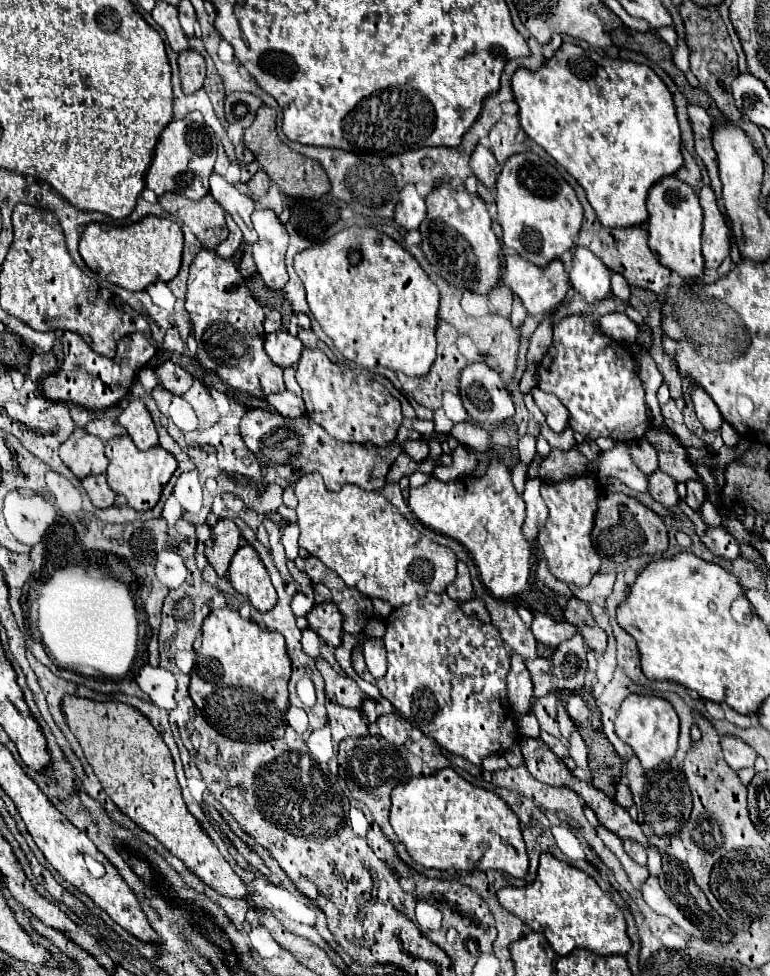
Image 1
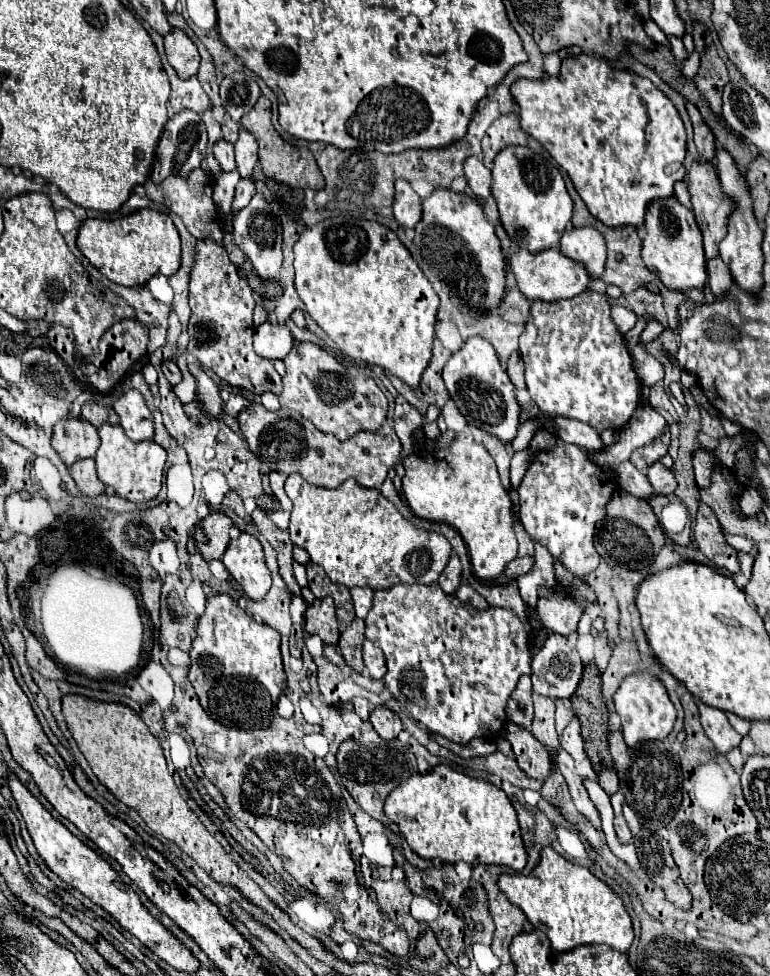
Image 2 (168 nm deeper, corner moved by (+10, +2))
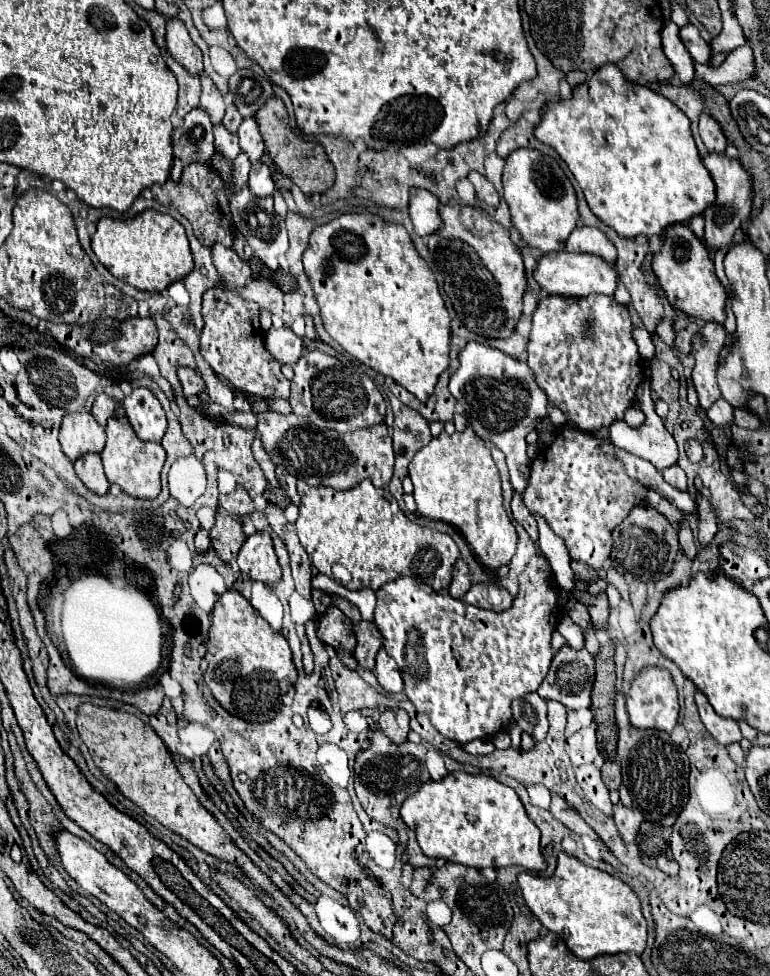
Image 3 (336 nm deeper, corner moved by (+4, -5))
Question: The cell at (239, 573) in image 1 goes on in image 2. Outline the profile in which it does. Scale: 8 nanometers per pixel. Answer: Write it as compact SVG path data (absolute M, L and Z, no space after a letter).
M240 532L238 538L230 540L226 554L222 556L230 576L242 586L248 598L262 600L270 590L270 570L264 562L262 544L256 536Z

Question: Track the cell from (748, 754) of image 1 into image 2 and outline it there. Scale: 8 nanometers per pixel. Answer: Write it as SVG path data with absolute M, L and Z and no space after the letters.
M698 702L698 708L700 708L700 722L702 722L706 736L716 744L716 748L722 754L726 754L728 750L732 750L740 744L742 736L730 726L730 722L722 710L706 706L702 702Z

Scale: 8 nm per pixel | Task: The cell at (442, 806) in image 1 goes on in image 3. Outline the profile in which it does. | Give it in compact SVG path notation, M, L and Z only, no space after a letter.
M454 771L454 773L448 773L442 781L428 781L402 803L400 817L404 819L408 829L414 831L420 849L428 857L446 859L446 861L460 863L466 867L476 867L476 869L484 869L484 867L500 869L508 865L520 865L528 871L546 869L546 861L540 853L538 827L528 819L516 791L502 785L490 775L466 775L462 771Z

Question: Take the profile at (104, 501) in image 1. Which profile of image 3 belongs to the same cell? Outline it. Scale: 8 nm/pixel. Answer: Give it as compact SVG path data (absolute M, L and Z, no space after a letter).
M84 455L74 463L76 475L80 477L80 481L96 495L106 495L110 489L110 483L104 475L102 463L100 463L100 455Z

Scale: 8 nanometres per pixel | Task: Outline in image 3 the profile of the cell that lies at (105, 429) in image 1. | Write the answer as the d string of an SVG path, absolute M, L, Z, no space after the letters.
M100 393L94 401L94 407L92 407L92 415L94 419L104 427L108 419L120 419L124 417L124 411L122 411L122 405L114 399L110 399L108 395Z

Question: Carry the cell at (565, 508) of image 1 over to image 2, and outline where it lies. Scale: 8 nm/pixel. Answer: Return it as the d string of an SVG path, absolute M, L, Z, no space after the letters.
M560 438L554 448L534 454L532 464L518 488L520 520L532 540L542 542L564 568L580 578L586 578L598 566L598 552L592 544L596 524L606 516L606 504L618 490L616 476L602 470L578 446L566 444Z

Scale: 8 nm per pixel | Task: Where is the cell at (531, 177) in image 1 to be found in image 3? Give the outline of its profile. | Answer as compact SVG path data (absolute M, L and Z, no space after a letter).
M516 149L506 157L502 185L502 195L512 215L512 225L520 233L522 241L542 253L562 251L568 235L578 227L580 215L574 187L560 165L552 157L534 149Z

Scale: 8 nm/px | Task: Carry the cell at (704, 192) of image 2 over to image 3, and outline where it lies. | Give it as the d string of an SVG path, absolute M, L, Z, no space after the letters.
M706 155L704 157L704 167L710 171L712 181L716 185L716 201L706 207L704 219L706 219L706 229L704 229L704 241L710 245L714 251L726 247L736 229L742 225L742 221L750 215L750 205L752 205L752 181L750 175L742 169L740 161L732 161L726 155Z

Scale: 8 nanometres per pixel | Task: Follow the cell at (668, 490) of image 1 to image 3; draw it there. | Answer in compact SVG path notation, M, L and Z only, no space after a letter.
M672 465L668 469L662 471L662 477L666 483L670 483L672 487L680 489L680 491L686 491L686 473L682 471L680 465Z

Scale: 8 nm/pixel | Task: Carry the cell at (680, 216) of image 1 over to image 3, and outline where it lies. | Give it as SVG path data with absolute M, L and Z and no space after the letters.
M672 223L664 229L662 247L652 257L652 271L656 273L662 289L666 291L668 301L680 311L704 321L722 323L726 319L724 315L726 291L716 277L714 263L710 259L706 245L692 233L688 223Z

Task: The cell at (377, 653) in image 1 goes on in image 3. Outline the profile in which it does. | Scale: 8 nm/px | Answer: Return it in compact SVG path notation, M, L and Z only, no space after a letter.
M380 649L378 655L376 655L376 667L374 667L374 671L376 671L376 677L378 677L380 685L384 687L384 691L388 691L388 693L400 693L404 689L398 665L396 665L396 661L384 649Z

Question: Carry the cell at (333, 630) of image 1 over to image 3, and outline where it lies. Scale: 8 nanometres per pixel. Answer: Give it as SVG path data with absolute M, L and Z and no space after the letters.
M330 605L324 615L320 615L316 635L322 639L322 643L326 643L326 645L330 645L334 649L354 651L356 637L352 633L352 625L348 629L346 615L334 605Z

